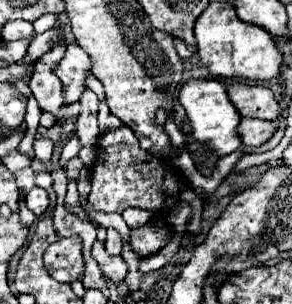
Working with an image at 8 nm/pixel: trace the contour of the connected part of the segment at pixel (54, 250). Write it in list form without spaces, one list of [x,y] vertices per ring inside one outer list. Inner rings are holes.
[[[78,236],[60,238],[44,252],[44,264],[58,282],[74,282],[82,278],[82,240]]]

